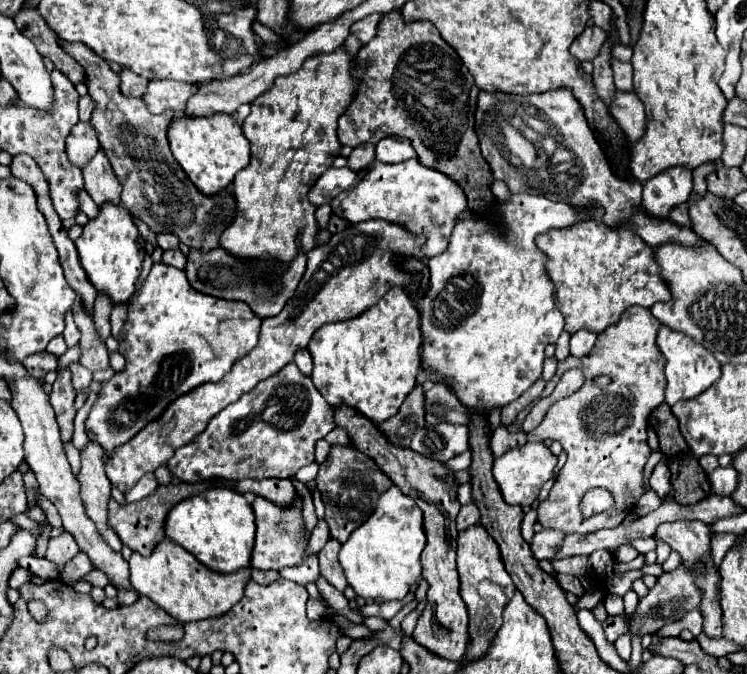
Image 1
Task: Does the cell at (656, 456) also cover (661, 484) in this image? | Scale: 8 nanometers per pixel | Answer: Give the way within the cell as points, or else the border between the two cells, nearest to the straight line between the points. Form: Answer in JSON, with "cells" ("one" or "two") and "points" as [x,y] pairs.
{"cells":"two","points":[[650,489],[650,476],[652,476],[654,468],[656,468],[656,466],[664,459]]}

